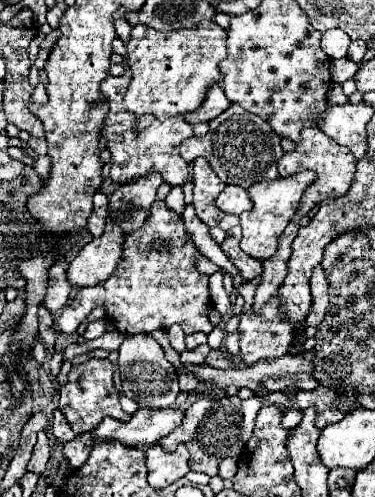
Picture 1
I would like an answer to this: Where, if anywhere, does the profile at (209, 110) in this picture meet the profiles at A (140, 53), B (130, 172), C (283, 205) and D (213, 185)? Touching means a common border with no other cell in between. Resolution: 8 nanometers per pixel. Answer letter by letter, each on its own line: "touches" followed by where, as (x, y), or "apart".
A: touches (203, 98)
B: touches (193, 123)
C: apart
D: apart

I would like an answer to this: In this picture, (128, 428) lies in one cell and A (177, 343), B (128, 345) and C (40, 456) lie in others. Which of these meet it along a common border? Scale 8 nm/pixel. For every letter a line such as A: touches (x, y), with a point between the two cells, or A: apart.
A: apart
B: touches (156, 407)
C: apart

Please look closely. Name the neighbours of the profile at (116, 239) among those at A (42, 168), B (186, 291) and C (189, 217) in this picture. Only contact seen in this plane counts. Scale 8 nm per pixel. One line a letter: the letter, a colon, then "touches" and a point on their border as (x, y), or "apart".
A: apart
B: touches (111, 274)
C: apart

